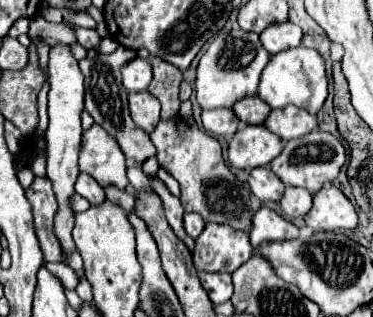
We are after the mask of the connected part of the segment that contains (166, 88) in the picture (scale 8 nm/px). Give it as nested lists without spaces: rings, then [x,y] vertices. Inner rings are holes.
[[[149,57],[149,61],[153,65],[153,81],[147,91],[159,99],[161,117],[173,117],[179,113],[179,83],[183,81],[183,75],[175,65],[159,57]]]

